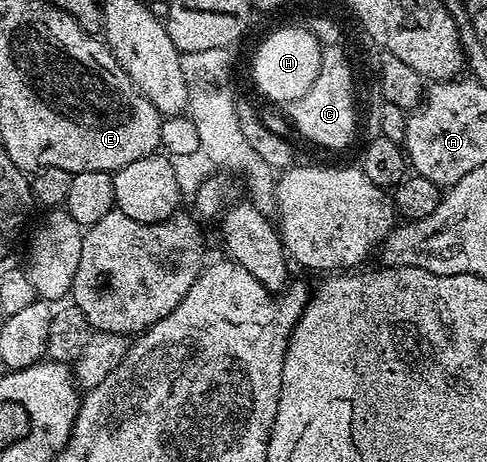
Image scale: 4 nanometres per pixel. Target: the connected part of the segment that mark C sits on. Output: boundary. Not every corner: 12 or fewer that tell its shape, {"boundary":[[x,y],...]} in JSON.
{"boundary":[[317,72],[286,107],[307,142],[355,138],[353,72]]}

